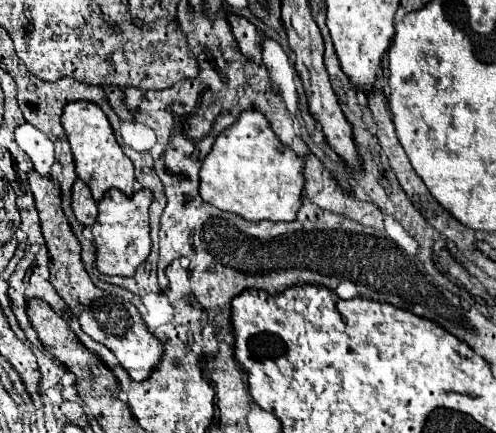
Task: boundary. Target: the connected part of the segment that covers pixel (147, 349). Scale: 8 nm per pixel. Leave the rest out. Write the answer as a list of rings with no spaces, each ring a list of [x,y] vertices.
[[[37,171],[29,173],[29,185],[35,195],[43,237],[51,255],[53,287],[57,289],[61,299],[69,305],[69,309],[81,319],[83,331],[87,331],[87,335],[91,335],[95,341],[107,345],[107,349],[111,349],[117,355],[119,363],[125,367],[125,371],[131,375],[133,381],[145,381],[163,357],[165,351],[163,343],[147,329],[141,313],[133,303],[123,301],[121,297],[111,297],[109,293],[93,285],[81,261],[81,243],[71,231],[71,225],[61,209],[61,187],[53,179],[47,179]]]

